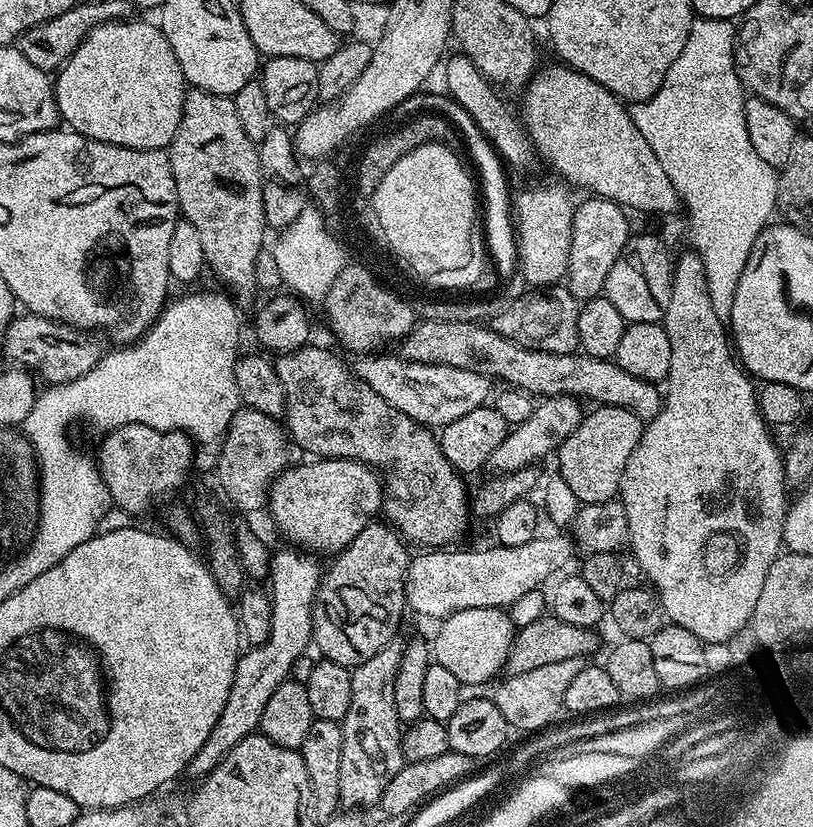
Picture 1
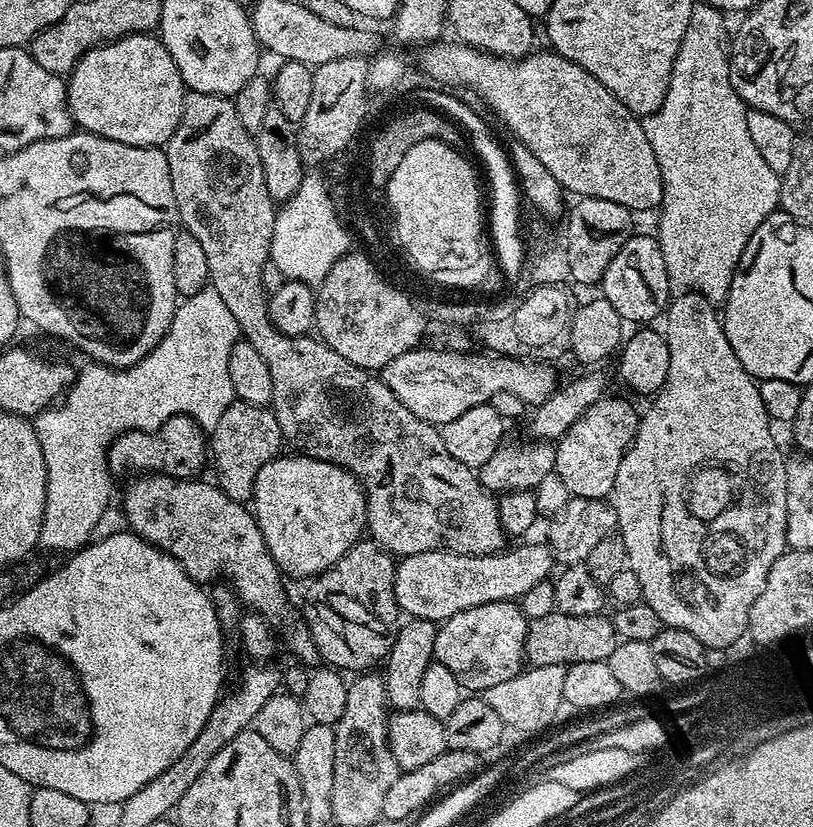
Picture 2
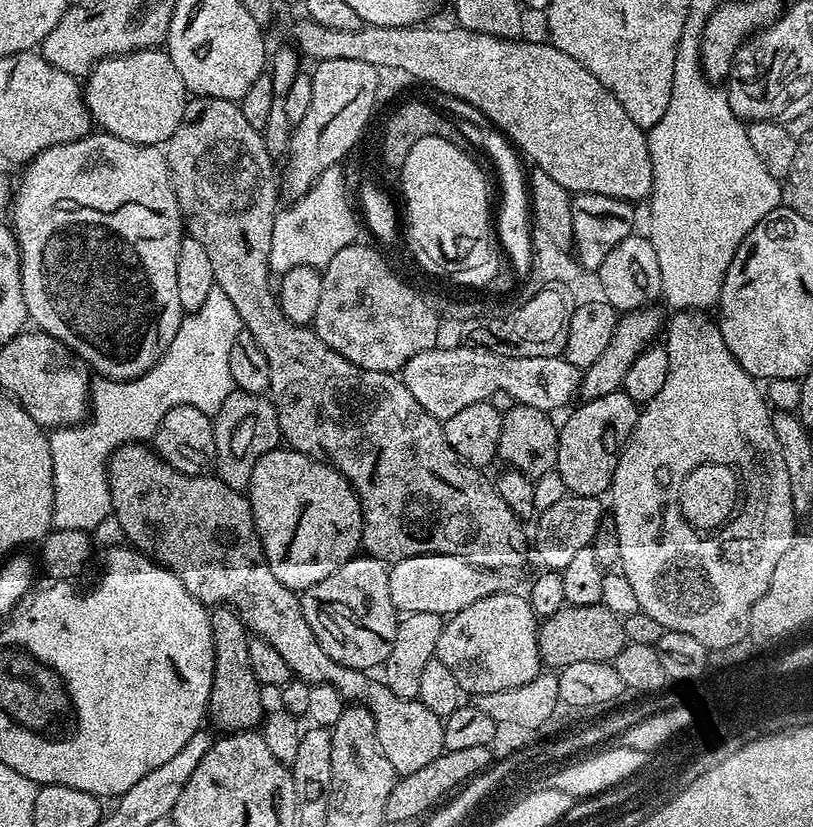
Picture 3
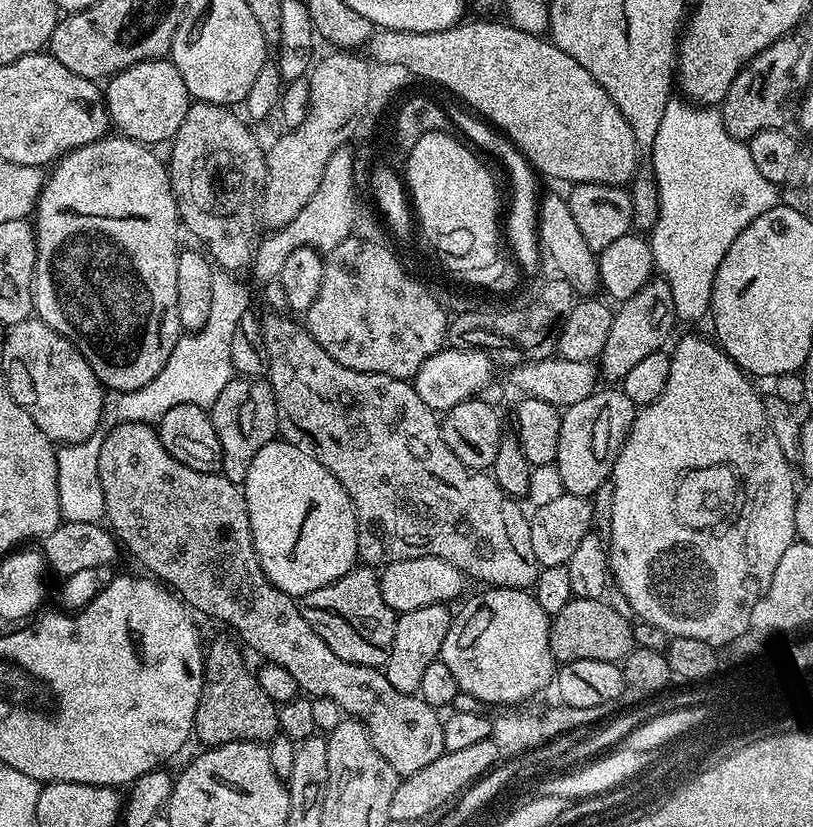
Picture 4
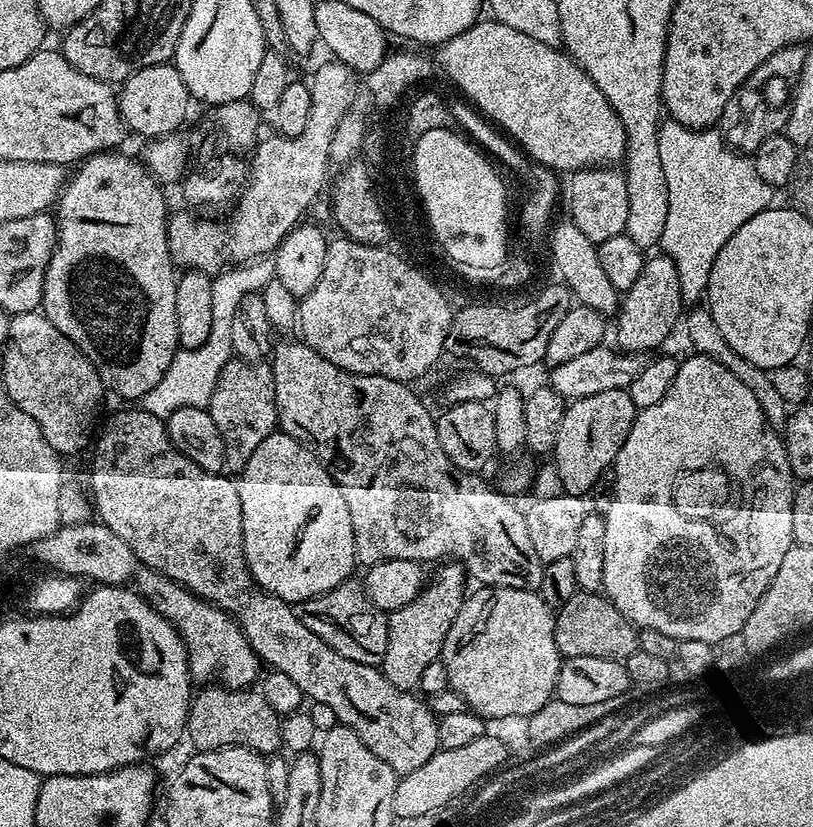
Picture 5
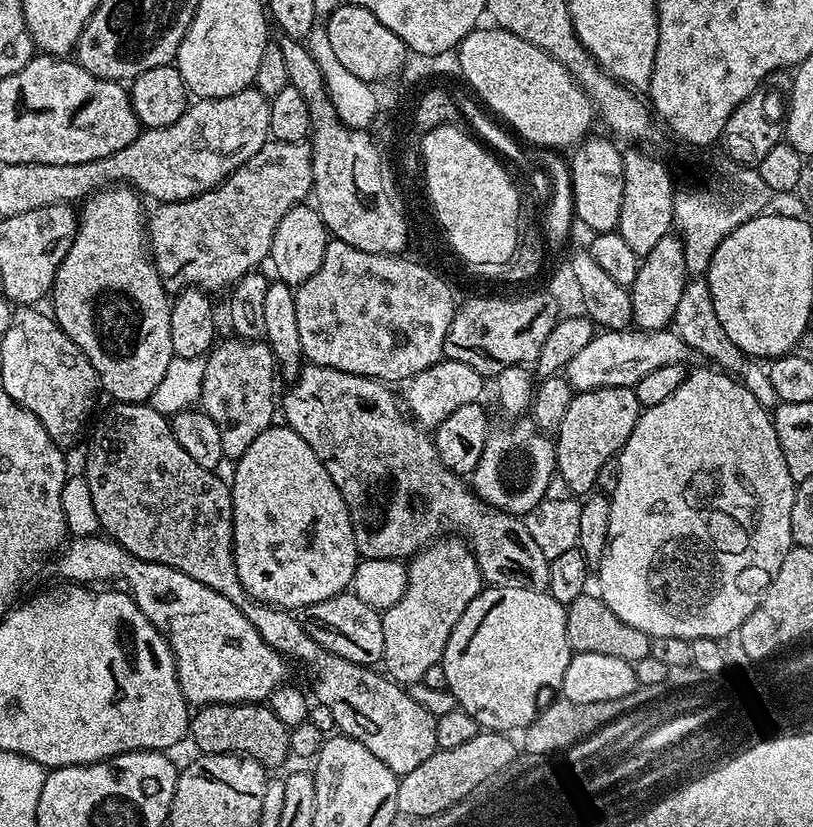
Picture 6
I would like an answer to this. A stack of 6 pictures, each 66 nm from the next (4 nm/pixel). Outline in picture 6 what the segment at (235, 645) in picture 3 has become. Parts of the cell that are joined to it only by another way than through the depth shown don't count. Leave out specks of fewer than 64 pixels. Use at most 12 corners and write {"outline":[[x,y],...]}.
{"outline":[[267,703],[206,704],[190,716],[204,754],[290,760],[290,729]]}

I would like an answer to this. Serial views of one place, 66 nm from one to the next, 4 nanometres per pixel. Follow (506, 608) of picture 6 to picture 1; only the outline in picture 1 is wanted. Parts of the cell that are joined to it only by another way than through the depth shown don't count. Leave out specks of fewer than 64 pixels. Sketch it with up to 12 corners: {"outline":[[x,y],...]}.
{"outline":[[503,608],[439,621],[430,656],[462,686],[505,671],[517,629]]}

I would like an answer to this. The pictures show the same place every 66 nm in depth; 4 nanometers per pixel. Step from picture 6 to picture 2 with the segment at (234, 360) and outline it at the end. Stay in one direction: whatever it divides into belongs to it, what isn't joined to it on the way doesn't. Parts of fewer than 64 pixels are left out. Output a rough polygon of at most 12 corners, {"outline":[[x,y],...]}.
{"outline":[[236,400],[210,434],[215,483],[251,501],[284,443],[271,407]]}

